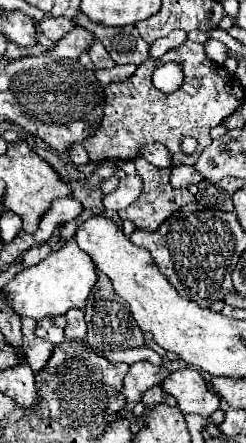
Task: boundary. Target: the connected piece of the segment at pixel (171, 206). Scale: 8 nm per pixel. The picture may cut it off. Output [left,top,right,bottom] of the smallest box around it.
[119,158,195,232]

